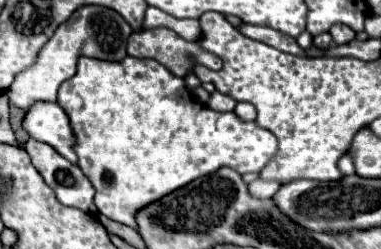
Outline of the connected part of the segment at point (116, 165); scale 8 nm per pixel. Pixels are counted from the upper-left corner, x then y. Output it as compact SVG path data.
M79 57L77 73L61 83L57 103L71 121L71 129L77 137L77 165L93 183L99 213L133 229L137 227L135 213L141 211L141 207L159 201L175 189L181 189L193 179L209 175L219 167L231 167L241 175L251 171L259 173L277 151L277 139L271 131L261 129L255 121L243 123L235 113L215 113L201 105L179 77L153 59L125 57L117 63Z

